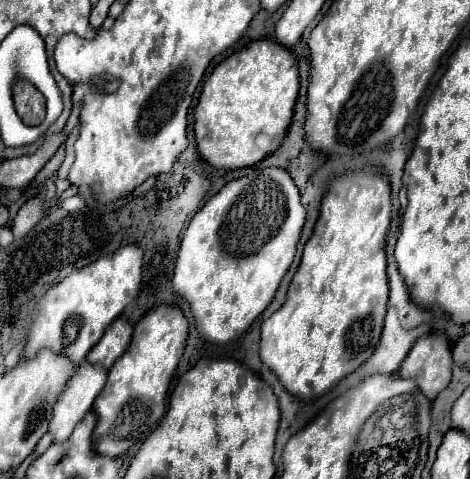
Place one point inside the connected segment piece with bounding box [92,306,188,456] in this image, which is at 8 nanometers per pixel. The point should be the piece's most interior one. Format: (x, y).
(134, 399)

